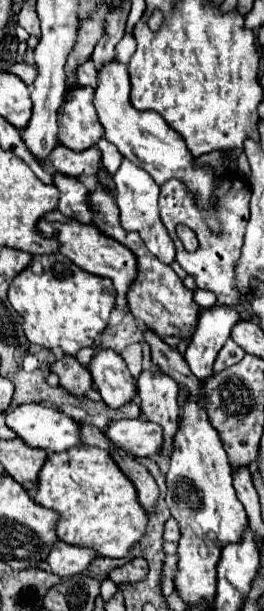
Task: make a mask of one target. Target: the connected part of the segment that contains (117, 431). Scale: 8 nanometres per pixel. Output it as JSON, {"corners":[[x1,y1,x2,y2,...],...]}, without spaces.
{"corners":[[138,419,110,421,106,427,106,437,112,439,116,447,126,451,130,457,148,457,160,451,162,431,160,425]]}

